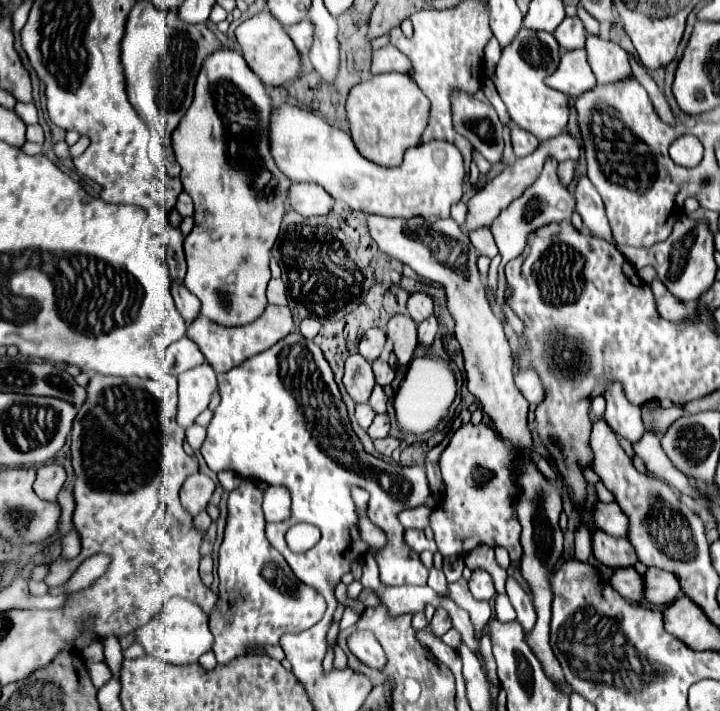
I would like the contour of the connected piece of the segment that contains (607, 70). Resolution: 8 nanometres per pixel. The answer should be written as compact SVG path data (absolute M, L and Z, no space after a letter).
M588 35L586 53L598 83L618 83L620 79L632 77L628 53L620 45Z

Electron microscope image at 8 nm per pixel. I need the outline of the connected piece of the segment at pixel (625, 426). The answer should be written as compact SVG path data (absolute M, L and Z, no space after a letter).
M610 385L606 397L606 413L604 419L614 433L628 439L630 443L638 443L640 437L646 433L642 423L640 407L634 407L626 397L620 385Z

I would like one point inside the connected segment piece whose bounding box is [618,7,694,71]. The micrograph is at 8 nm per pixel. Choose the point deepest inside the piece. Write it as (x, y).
(656, 40)

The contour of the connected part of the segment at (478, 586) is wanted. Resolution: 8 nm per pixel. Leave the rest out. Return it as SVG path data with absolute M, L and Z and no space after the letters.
M474 569L468 585L470 585L472 595L480 601L490 601L496 595L494 585L492 585L492 577L484 569Z

